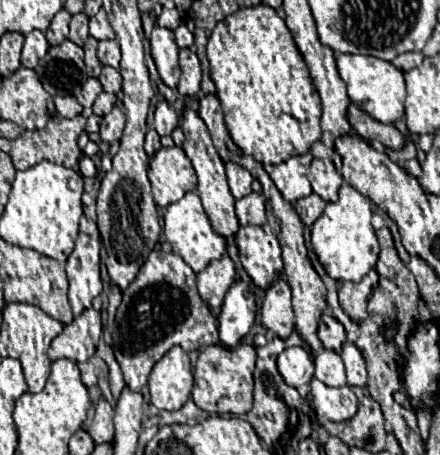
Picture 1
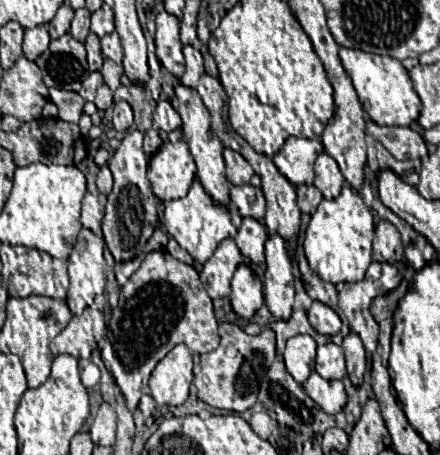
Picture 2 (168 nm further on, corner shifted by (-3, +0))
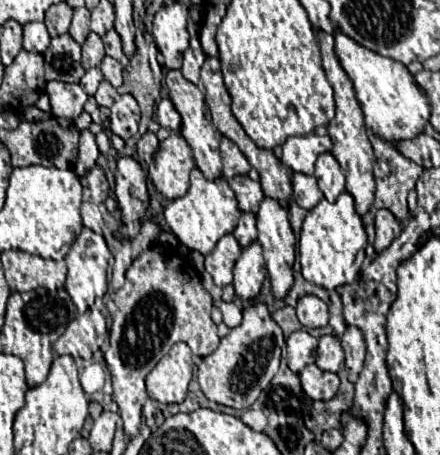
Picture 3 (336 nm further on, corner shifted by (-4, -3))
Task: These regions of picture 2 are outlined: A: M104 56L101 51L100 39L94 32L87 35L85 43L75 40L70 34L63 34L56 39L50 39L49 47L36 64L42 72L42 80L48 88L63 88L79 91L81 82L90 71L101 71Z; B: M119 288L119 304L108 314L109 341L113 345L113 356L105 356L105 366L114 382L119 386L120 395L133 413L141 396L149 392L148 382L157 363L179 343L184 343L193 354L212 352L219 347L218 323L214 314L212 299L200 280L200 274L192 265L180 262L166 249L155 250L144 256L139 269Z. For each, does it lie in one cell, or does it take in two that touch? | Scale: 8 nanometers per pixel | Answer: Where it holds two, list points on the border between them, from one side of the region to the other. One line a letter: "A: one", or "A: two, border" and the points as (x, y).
A: two, border (84, 43), (87, 69), (89, 71)
B: one

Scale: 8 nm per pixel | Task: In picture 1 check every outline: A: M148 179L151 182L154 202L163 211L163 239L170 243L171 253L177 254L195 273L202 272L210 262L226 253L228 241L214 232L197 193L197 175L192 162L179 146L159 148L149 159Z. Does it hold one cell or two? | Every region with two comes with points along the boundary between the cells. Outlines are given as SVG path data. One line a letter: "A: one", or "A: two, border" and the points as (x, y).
A: two, border (196, 191), (188, 191), (162, 210)

